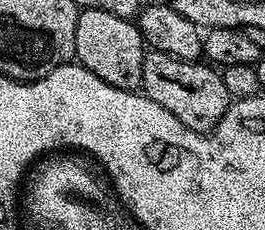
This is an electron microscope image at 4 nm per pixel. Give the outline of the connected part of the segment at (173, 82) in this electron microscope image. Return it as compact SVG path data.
M153 50L147 51L144 58L141 91L152 98L152 102L164 106L168 114L176 114L184 126L204 133L211 132L216 127L232 103L228 86L224 86L221 71L217 67L198 60L181 60L166 52Z

